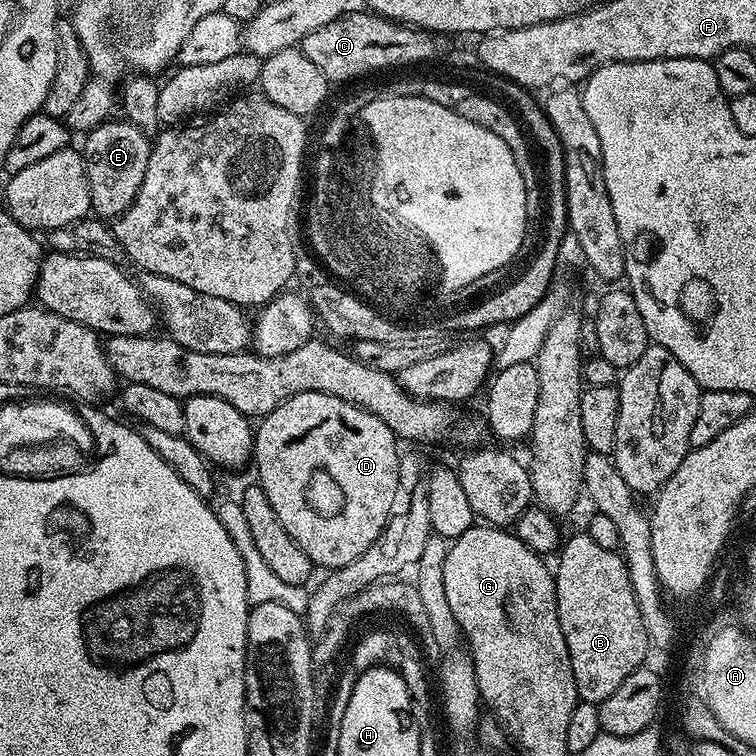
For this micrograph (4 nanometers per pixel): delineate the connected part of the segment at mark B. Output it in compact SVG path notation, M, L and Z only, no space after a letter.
M581 530L577 536L563 541L559 549L560 561L556 564L554 579L556 582L556 605L558 606L558 622L562 626L562 634L566 638L566 646L570 654L570 666L574 670L577 697L585 704L600 705L634 670L645 663L650 653L648 635L642 626L642 614L638 610L638 602L634 598L634 586L630 586L630 574L624 564L624 557L619 551L612 551L598 546L587 531Z

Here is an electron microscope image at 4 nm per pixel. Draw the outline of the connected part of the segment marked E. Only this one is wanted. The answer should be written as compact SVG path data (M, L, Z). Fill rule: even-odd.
M113 118L107 120L105 124L100 124L97 128L91 128L83 137L84 148L82 155L86 174L90 182L90 202L92 203L92 212L100 218L118 218L134 202L138 190L142 186L142 178L146 178L146 166L152 153L149 137L138 125L133 124L127 118Z

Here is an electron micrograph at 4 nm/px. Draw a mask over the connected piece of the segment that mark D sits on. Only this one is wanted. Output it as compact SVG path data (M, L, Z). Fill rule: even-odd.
M303 392L282 402L274 411L263 417L259 424L254 432L254 465L256 464L256 472L260 475L258 483L262 490L266 490L266 498L270 498L270 506L274 506L274 514L278 514L278 522L282 522L282 526L286 526L286 534L290 534L290 538L294 538L294 542L298 542L298 546L302 546L302 550L306 550L306 554L312 559L313 565L317 569L341 568L354 562L354 558L366 554L366 550L370 550L370 546L376 541L378 534L382 534L382 530L387 526L388 517L394 511L394 490L398 490L401 449L396 448L398 437L390 430L390 426L386 426L386 422L382 422L382 418L378 418L350 402L342 402L342 398L334 398L330 394L318 394L317 392Z

